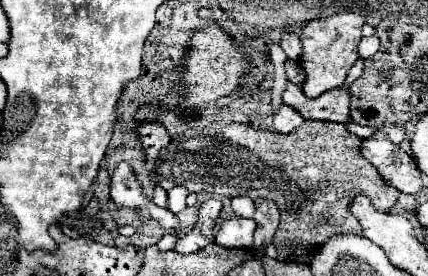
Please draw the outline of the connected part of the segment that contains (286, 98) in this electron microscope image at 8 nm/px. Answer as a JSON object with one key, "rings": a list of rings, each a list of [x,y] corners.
{"rings":[[[287,83],[287,89],[283,93],[283,103],[295,107],[301,111],[305,119],[327,119],[327,121],[339,121],[349,123],[353,121],[349,115],[349,87],[341,85],[333,91],[325,91],[325,95],[319,95],[317,99],[307,99],[301,91],[301,85]]]}

